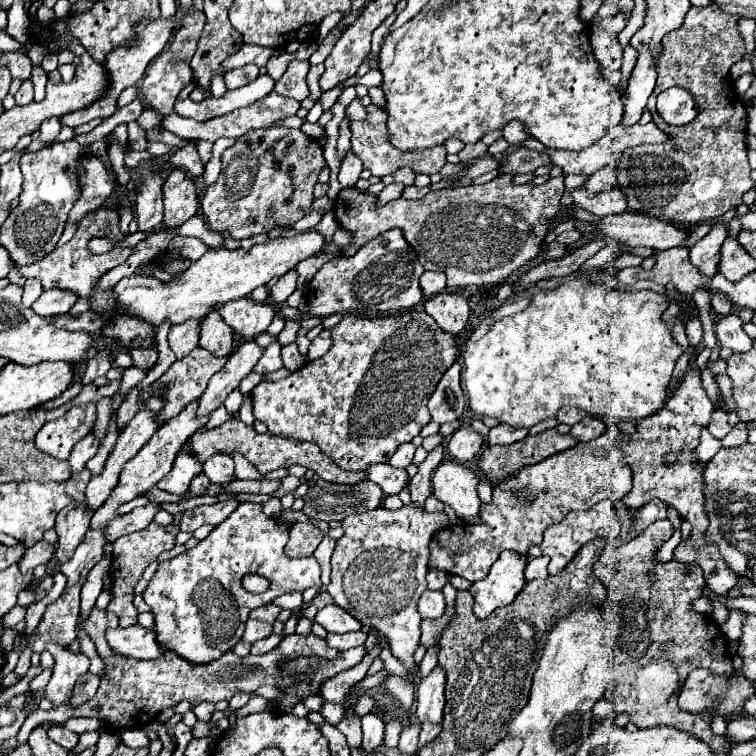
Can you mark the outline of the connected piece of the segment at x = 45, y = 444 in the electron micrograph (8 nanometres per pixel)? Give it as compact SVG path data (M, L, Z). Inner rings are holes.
M82 404L70 408L62 418L44 424L36 436L36 448L58 458L68 460L74 444L82 440L96 422L96 406Z

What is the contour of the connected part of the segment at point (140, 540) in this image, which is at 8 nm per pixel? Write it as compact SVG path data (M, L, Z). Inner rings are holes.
M150 522L148 528L144 528L140 532L134 532L134 534L128 534L128 536L122 536L120 540L116 540L112 544L114 546L114 560L112 560L112 566L110 566L110 576L112 576L112 594L114 594L114 598L112 598L112 602L108 604L106 610L114 612L118 616L120 628L128 628L128 626L136 624L138 610L132 604L134 586L142 578L142 572L146 570L146 566L150 562L154 562L160 556L160 552L174 548L176 534L178 534L178 528L174 524L160 526L156 522Z

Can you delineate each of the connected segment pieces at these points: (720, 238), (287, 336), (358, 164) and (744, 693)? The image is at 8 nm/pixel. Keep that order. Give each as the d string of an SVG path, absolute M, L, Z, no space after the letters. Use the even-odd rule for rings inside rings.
M716 222L710 230L708 236L696 242L694 248L690 248L690 260L700 272L714 276L716 274L716 264L720 262L720 246L726 238L726 226Z
M286 320L284 330L278 334L278 342L280 342L282 346L294 342L296 336L298 336L298 330L300 330L300 320Z
M350 151L344 158L342 158L342 166L340 166L340 172L338 172L338 180L342 184L342 188L350 188L358 182L360 178L360 172L362 172L362 160Z
M704 668L690 672L686 678L678 704L686 712L704 712L704 708L716 708L720 716L740 714L746 698L754 694L754 682L734 672L732 678L716 676ZM720 700L720 704L716 704Z

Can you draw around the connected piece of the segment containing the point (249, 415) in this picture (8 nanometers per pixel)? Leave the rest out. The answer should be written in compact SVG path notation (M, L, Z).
M247 393L244 395L244 402L242 404L242 407L238 411L239 418L248 425L253 425L255 421L255 417L253 415L253 409L252 409L252 400L251 393Z

